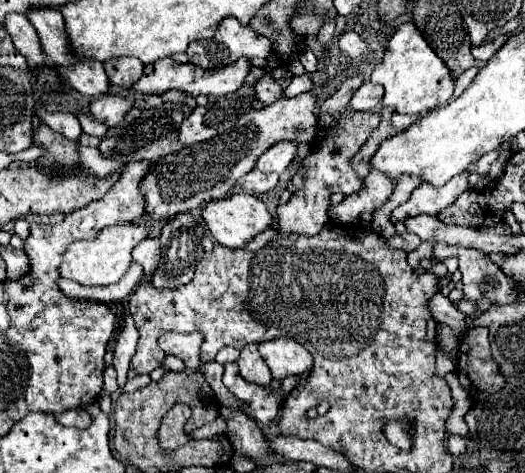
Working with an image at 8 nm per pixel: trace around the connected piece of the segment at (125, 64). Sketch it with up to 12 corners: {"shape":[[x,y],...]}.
{"shape":[[114,57],[104,69],[114,85],[128,89],[144,65],[136,57]]}

